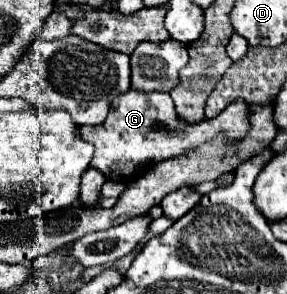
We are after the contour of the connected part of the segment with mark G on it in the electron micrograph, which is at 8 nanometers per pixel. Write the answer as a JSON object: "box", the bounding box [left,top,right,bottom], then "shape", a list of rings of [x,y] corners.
{"box":[79,88,249,184],"shape":[[[131,88],[129,92],[115,96],[103,124],[81,126],[79,130],[81,136],[95,146],[91,166],[101,170],[105,178],[123,180],[127,184],[135,176],[141,176],[143,170],[159,164],[161,158],[175,158],[191,148],[199,148],[199,144],[205,144],[205,140],[219,132],[227,134],[231,140],[243,136],[243,132],[247,132],[247,112],[249,104],[245,100],[235,100],[217,118],[187,126],[177,118],[173,100],[167,92],[137,92]]]}

